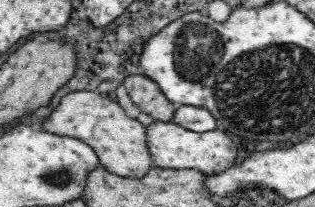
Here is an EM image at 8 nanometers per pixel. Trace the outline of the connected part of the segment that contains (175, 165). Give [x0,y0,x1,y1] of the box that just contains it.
[145,120,238,176]

